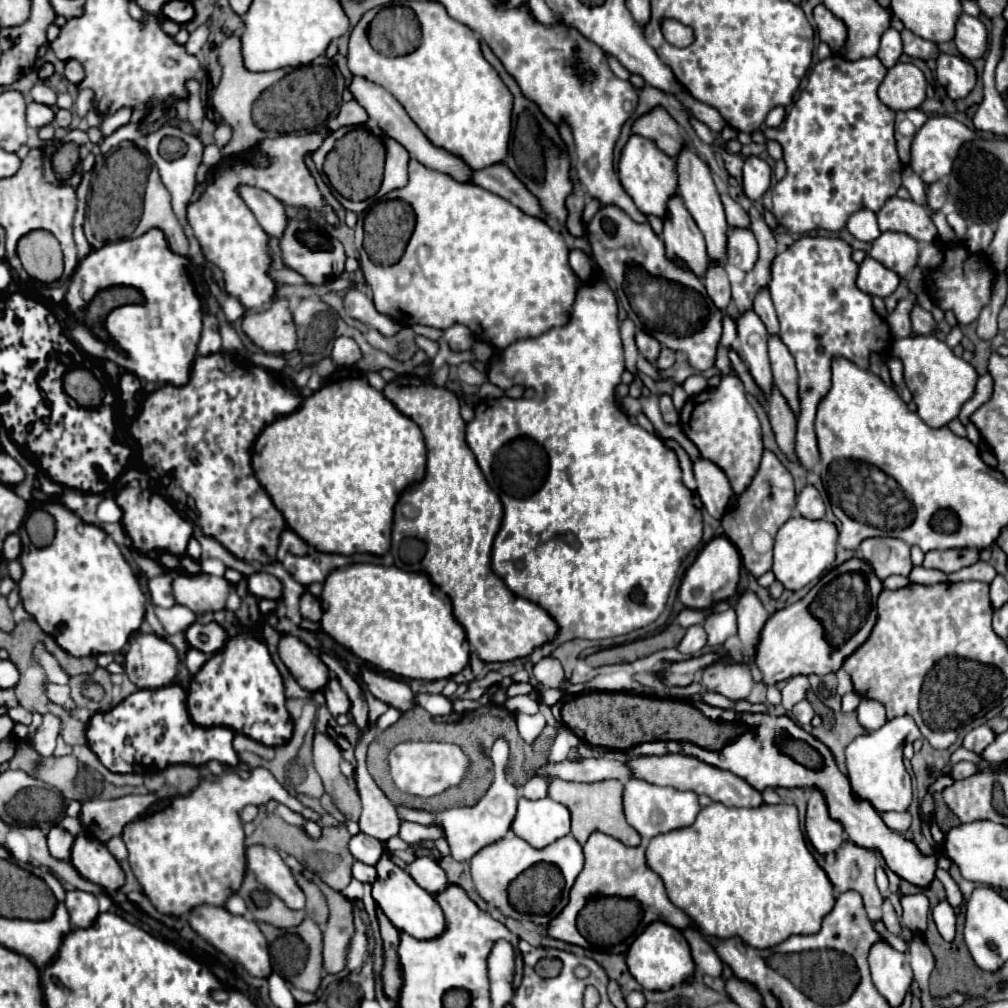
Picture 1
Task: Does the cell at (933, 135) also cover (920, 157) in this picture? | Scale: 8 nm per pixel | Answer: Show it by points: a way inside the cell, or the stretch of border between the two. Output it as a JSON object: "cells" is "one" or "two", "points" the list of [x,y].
{"cells":"one","points":[[921,140]]}

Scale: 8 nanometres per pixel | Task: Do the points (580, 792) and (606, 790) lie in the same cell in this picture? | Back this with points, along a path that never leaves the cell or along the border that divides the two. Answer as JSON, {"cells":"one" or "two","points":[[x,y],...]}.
{"cells":"one","points":[[593,791]]}

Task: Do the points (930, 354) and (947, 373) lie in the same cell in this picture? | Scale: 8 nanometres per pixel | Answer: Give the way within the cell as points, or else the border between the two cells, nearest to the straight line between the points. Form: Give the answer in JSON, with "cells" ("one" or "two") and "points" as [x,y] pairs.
{"cells":"one","points":[[931,366]]}

